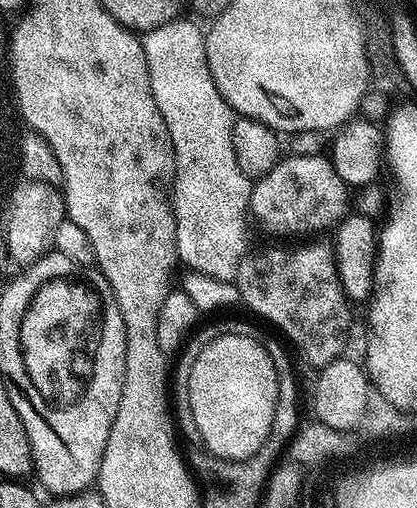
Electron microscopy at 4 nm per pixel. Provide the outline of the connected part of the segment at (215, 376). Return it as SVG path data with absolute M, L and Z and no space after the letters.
M226 334L214 338L190 369L190 400L187 411L192 412L190 423L198 426L198 434L202 434L202 445L209 448L221 461L249 460L266 442L270 434L270 426L274 422L276 403L280 397L278 374L274 370L272 353L263 343L259 344L256 336L242 334Z

